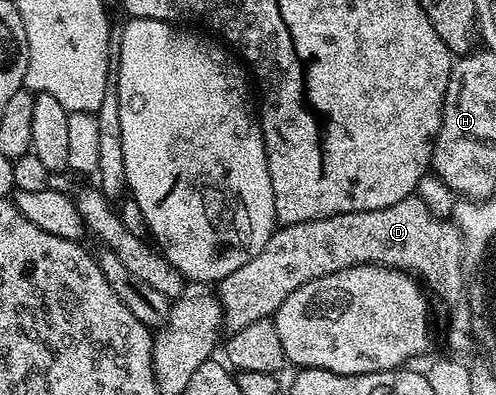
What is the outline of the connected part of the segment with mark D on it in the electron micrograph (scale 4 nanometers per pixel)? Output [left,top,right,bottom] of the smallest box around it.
[215,194,462,334]

